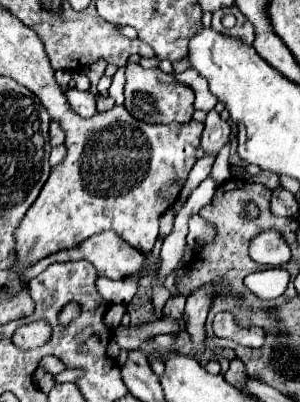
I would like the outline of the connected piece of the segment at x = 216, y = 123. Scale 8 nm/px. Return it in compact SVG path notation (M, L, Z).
M210 111L206 117L206 127L202 133L202 147L205 154L216 158L222 147L229 141L230 125L220 119L216 111Z

